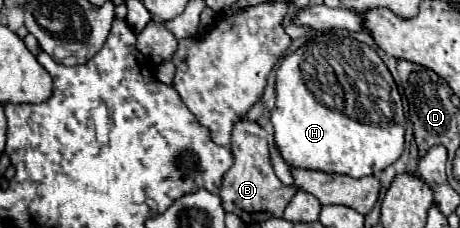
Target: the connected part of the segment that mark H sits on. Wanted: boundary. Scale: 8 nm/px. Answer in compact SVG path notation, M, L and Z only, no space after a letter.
M347 29L317 33L297 51L283 57L277 71L277 103L271 111L271 123L283 159L301 169L317 169L361 179L393 165L403 153L405 115L397 85L377 51L355 39Z

